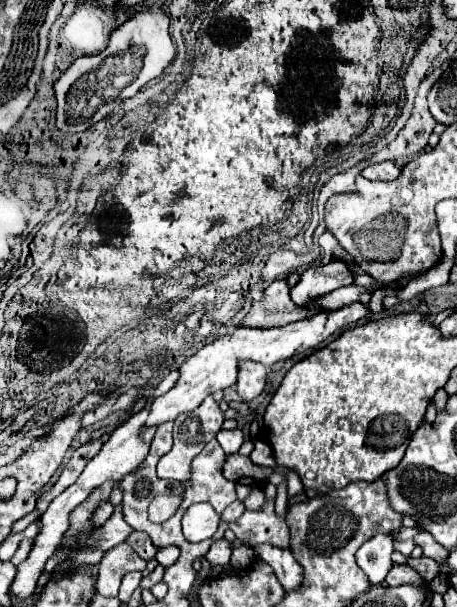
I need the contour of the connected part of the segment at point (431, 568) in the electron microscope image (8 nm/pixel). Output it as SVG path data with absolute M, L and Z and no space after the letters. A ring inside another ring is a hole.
M409 557L409 565L411 565L427 583L431 583L431 581L439 575L439 563L433 561L433 559L429 559L429 557L419 557L419 559Z

